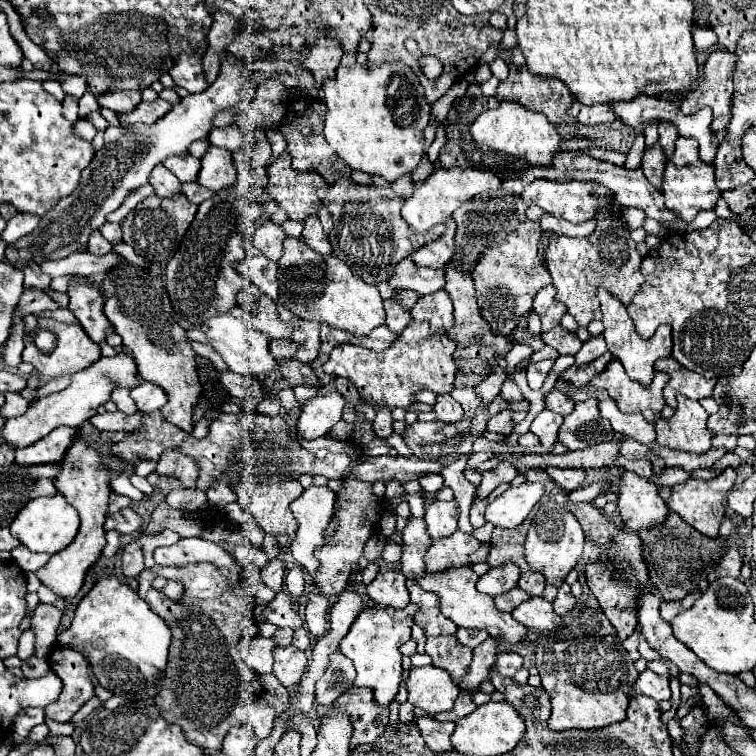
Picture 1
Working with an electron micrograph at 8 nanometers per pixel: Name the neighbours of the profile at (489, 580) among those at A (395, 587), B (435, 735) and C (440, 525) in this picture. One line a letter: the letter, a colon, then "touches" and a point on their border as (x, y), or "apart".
A: apart
B: apart
C: apart

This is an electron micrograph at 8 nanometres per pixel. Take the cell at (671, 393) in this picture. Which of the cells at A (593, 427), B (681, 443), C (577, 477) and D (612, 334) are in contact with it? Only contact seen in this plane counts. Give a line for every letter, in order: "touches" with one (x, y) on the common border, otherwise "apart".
A: apart
B: touches (687, 398)
C: apart
D: touches (660, 359)

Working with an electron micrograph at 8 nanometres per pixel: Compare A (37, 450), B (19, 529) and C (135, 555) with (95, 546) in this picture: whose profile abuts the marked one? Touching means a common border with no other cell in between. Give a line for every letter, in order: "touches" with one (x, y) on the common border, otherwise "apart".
A: touches (71, 445)
B: touches (78, 519)
C: apart

